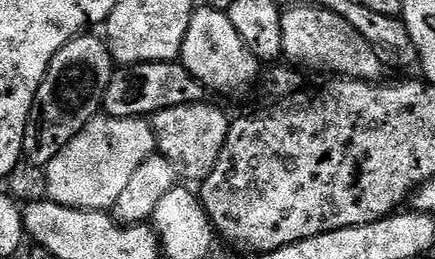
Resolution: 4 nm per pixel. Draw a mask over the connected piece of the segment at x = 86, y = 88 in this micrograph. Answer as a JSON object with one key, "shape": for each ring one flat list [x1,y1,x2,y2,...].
{"shape":[[81,35,70,39,60,48,58,55,50,59,50,67,46,67,46,75,34,95,34,103,30,107,26,123,23,160,30,164,46,167,104,108,104,96,110,87,110,79,114,72,112,52,103,36,88,36]]}

